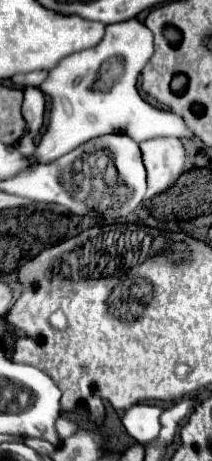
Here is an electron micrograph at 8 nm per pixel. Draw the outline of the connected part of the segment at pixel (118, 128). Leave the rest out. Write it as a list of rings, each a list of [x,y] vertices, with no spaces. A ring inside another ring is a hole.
[[[126,20],[106,26],[106,34],[98,46],[76,52],[74,56],[62,60],[58,68],[50,70],[46,82],[40,86],[42,92],[52,98],[50,126],[48,132],[42,136],[32,160],[26,158],[26,164],[54,162],[56,158],[72,152],[80,144],[86,144],[88,140],[106,134],[126,134],[138,144],[160,136],[190,138],[192,130],[184,126],[184,120],[180,116],[156,110],[154,106],[146,104],[136,90],[138,70],[142,70],[144,64],[152,58],[152,52],[152,32],[146,28],[146,24],[138,20]],[[104,64],[110,64],[114,76],[112,86],[106,90],[96,86]]]

